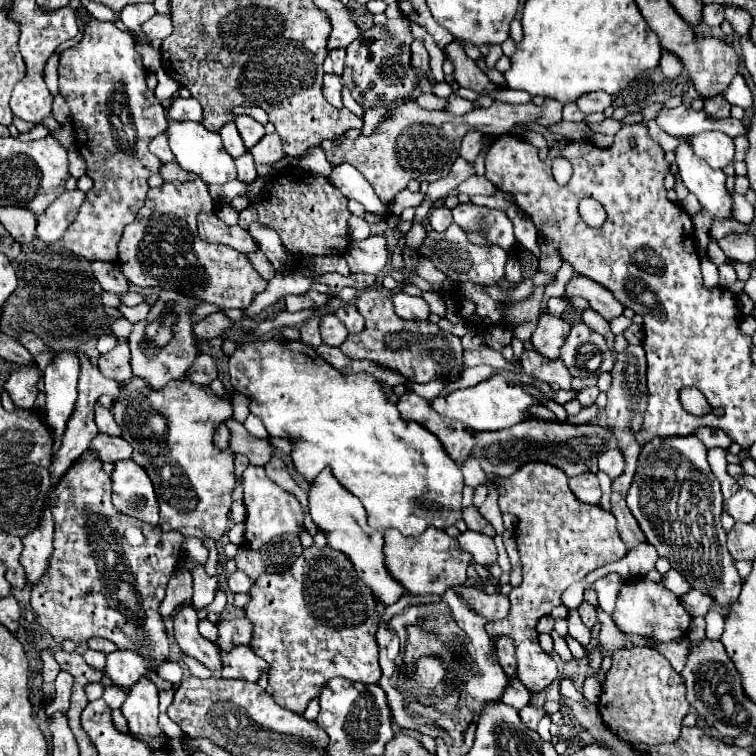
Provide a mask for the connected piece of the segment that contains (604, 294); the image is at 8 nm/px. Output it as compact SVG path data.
M574 274L566 282L566 296L568 298L572 298L572 296L586 298L590 302L592 310L602 314L606 320L612 320L624 312L624 306L620 306L620 302L616 302L616 298L612 298L612 292L608 288L600 286L598 282L592 282L590 278L582 278L582 274Z

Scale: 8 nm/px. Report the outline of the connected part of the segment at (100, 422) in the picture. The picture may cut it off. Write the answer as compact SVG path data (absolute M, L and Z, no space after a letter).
M96 404L96 426L98 426L98 432L102 432L102 434L122 436L122 428L114 422L112 412L100 404Z

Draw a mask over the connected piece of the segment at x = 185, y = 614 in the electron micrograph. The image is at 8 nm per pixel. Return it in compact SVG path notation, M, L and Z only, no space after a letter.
M180 606L174 616L174 636L182 652L200 660L210 670L220 668L220 650L198 632L198 616L192 606Z

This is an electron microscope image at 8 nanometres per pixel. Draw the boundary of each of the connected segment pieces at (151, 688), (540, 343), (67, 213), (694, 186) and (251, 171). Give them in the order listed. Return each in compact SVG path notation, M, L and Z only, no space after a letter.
M140 678L128 688L128 698L122 704L122 714L128 720L130 734L144 738L144 742L164 742L166 734L158 728L158 688L152 680Z
M552 314L542 316L532 334L532 344L536 352L540 352L550 360L556 360L560 354L560 346L568 336L568 330L570 330L570 324L564 322L562 318L556 318Z
M78 188L64 192L60 198L56 198L56 202L52 202L52 206L48 206L48 210L38 218L38 238L42 242L58 242L64 236L66 228L76 220L84 200L86 192Z
M680 138L674 154L684 186L700 200L704 208L704 212L696 214L696 222L700 222L698 230L706 228L710 234L710 224L714 218L732 216L732 198L726 190L726 176L722 170L712 170L702 158L698 158L688 138Z
M250 152L236 158L236 168L238 168L238 180L252 182L252 178L256 178L256 162Z

